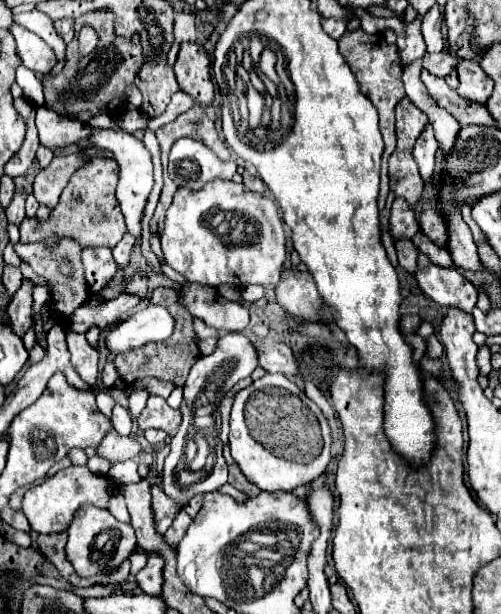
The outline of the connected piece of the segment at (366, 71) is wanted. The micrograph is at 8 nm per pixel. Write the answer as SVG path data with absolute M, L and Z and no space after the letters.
M356 29L356 31L346 31L346 33L342 35L342 39L338 41L338 49L340 49L340 55L344 55L344 61L348 63L348 67L352 69L352 73L356 75L362 93L374 103L374 107L378 109L378 115L380 115L380 131L382 131L382 137L384 137L384 143L386 143L386 149L384 149L384 155L382 155L380 195L378 195L378 207L382 209L384 203L386 203L384 187L388 187L388 157L390 157L392 151L396 149L394 107L396 107L396 103L406 95L406 93L404 93L404 85L402 85L402 67L400 67L398 47L386 43L380 33L368 35L366 31Z

